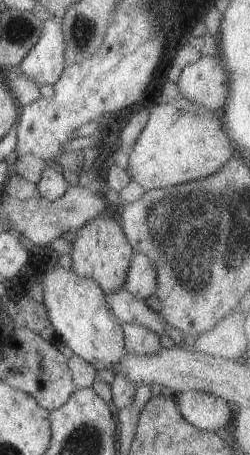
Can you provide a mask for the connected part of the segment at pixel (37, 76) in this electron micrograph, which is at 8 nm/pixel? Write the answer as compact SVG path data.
M52 17L41 22L41 35L25 59L16 67L19 74L30 79L37 87L55 85L66 66L63 61L61 23Z

